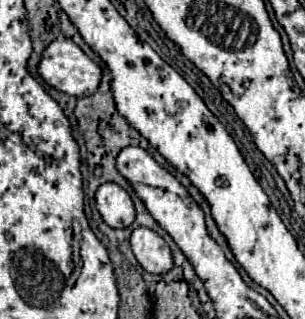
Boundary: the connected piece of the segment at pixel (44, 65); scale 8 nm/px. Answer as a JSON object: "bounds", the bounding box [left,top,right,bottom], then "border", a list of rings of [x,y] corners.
{"bounds":[38,36,102,98],"border":[[[58,36],[42,52],[38,74],[48,86],[80,98],[96,92],[102,70],[72,40]]]}

